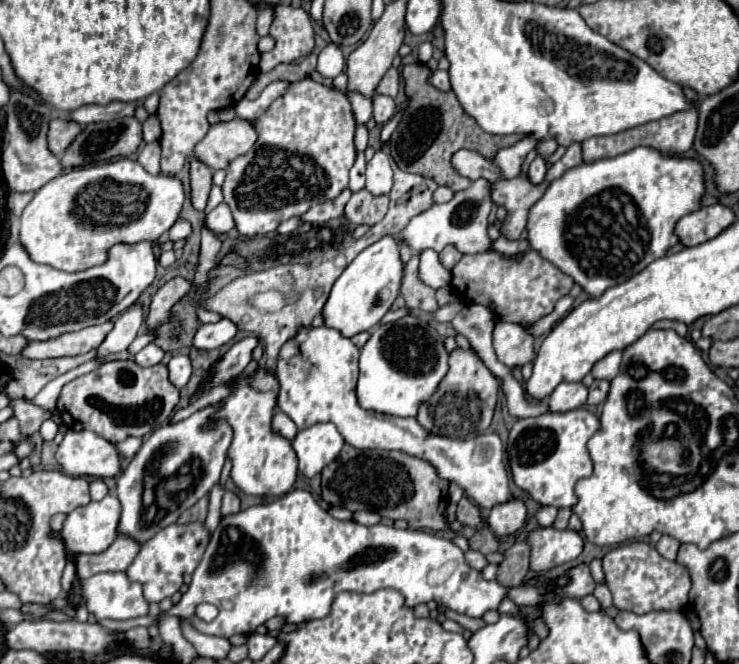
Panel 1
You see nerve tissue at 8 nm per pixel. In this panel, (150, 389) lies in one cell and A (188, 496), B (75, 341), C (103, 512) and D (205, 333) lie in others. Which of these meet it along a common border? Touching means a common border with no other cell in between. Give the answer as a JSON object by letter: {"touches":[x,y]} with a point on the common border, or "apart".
{"A":{"touches":[156,429]},"B":"apart","C":"apart","D":"apart"}

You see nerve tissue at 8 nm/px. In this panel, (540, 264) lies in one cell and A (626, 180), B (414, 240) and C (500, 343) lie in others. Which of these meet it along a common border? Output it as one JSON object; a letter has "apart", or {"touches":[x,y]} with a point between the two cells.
{"A":{"touches":[553,264]},"B":{"touches":[479,252]},"C":{"touches":[508,321]}}

